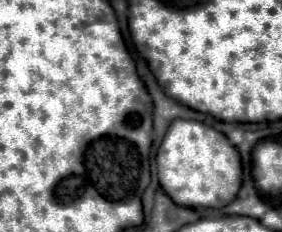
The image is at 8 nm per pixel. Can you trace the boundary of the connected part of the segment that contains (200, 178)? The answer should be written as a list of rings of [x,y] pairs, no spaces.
[[[175,119],[157,151],[157,175],[163,191],[183,207],[225,207],[241,187],[241,159],[227,137],[199,121]]]

